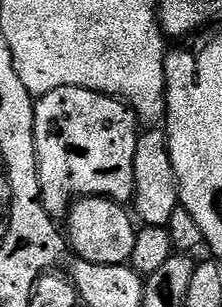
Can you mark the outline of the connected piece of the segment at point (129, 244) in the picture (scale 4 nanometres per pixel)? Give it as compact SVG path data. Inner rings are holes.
M90 196L79 198L69 208L67 223L67 242L77 253L76 257L83 262L96 266L123 266L132 259L135 252L135 236L137 230L133 226L134 219L130 211L120 202L111 198ZM129 214L130 218L129 219Z

